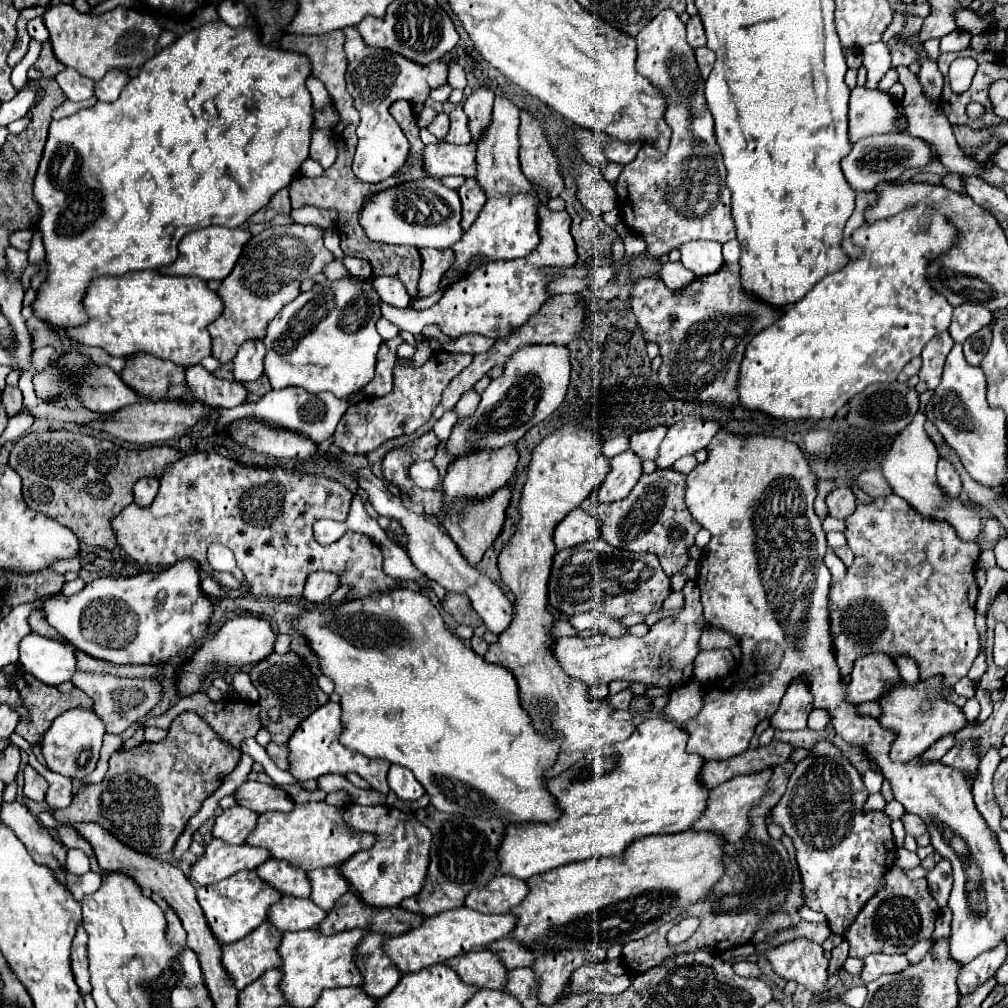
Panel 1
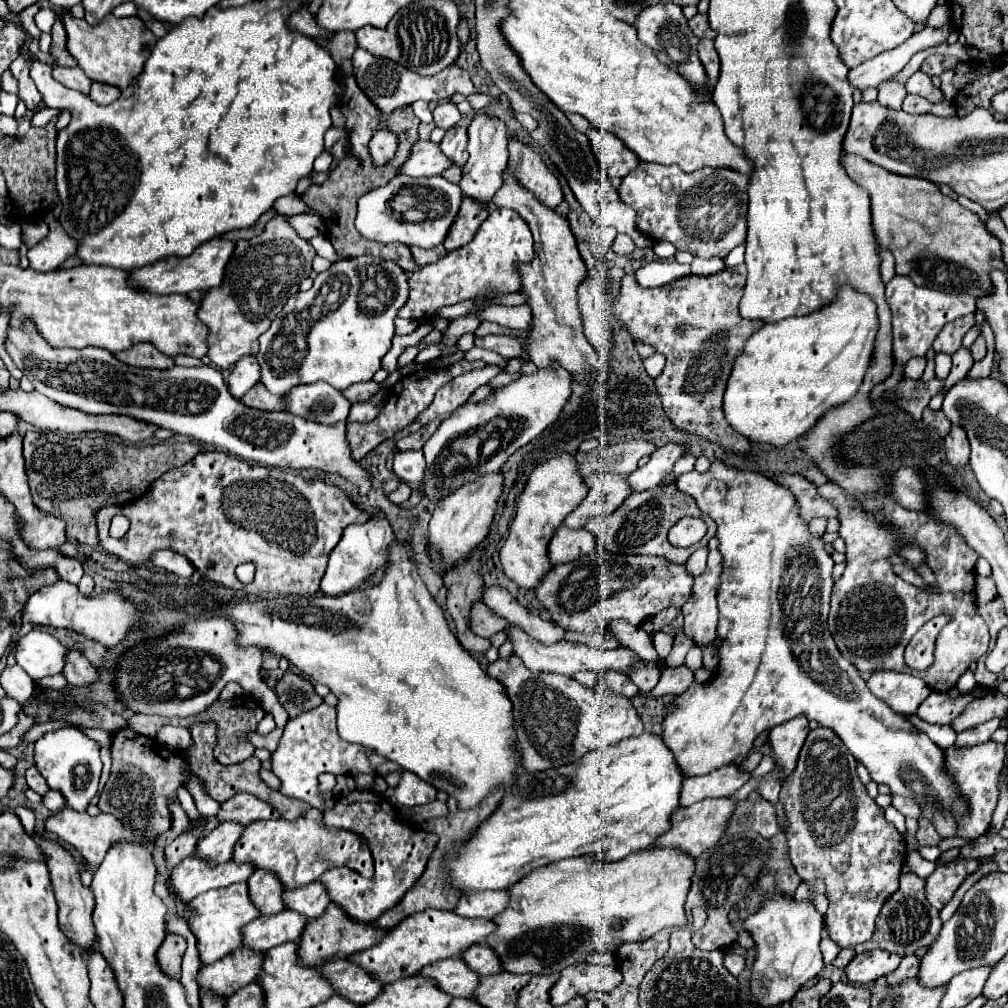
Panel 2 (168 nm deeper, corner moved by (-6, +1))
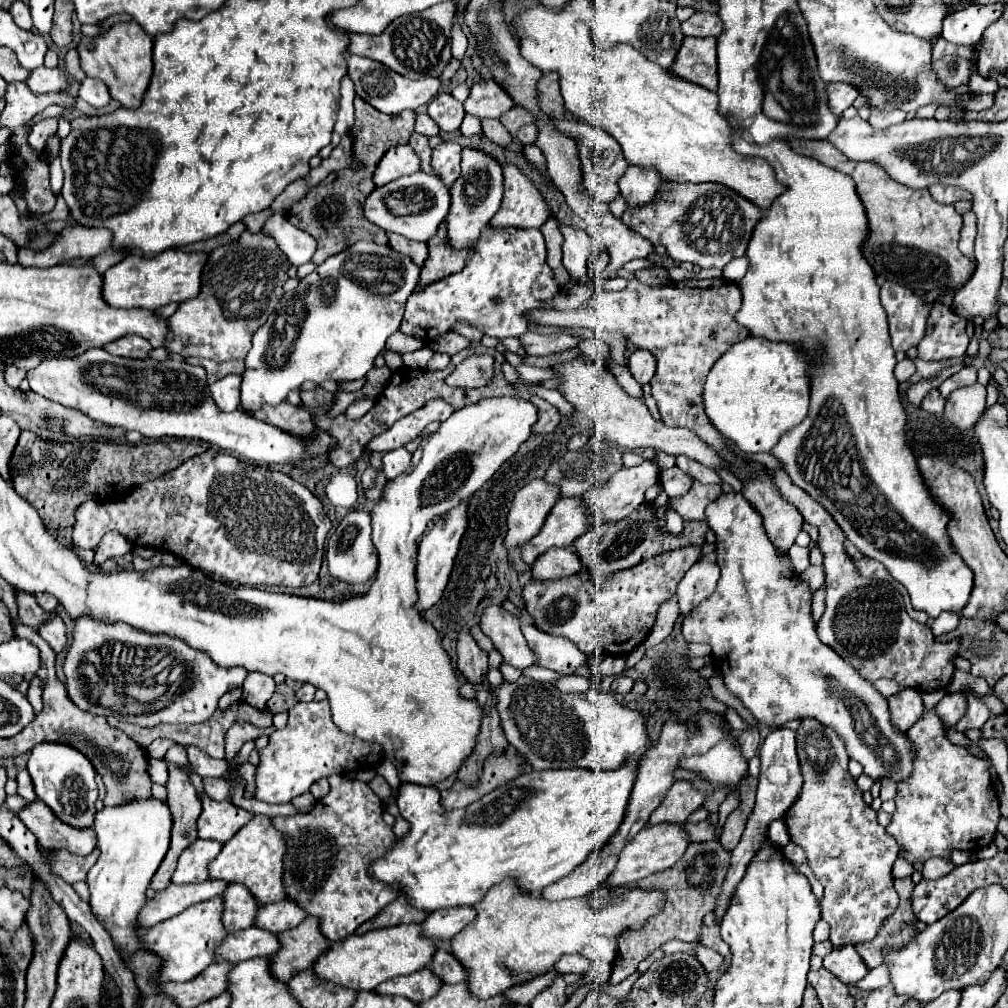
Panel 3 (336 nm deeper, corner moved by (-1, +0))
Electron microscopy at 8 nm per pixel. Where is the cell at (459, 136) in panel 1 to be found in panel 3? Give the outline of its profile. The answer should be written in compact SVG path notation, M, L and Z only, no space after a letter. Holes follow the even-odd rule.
M440 142L432 150L432 166L446 186L454 184L460 176L460 150L462 146L458 142Z

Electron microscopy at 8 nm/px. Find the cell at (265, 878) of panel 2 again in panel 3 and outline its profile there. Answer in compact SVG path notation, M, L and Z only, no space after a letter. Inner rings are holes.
M230 884L222 898L226 904L222 922L228 932L244 930L254 924L260 904L254 896L250 896L250 890L244 884Z

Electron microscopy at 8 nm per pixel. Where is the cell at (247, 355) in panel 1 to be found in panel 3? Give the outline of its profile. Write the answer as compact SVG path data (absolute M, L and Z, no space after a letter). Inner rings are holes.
M228 374L218 382L210 384L212 398L218 404L218 408L222 408L222 412L232 412L240 408L240 384L242 374Z

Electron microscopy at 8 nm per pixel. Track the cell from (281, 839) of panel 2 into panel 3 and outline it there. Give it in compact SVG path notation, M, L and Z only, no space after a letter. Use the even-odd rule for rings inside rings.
M254 816L244 828L240 828L234 838L230 838L222 852L210 862L210 878L220 878L226 882L242 882L250 888L260 904L270 904L286 898L284 892L284 856L286 856L286 836L276 830L268 816Z

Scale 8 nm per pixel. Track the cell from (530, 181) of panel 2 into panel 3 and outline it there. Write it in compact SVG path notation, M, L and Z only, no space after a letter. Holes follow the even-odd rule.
M504 164L504 198L492 226L540 228L550 218L550 206L534 182L514 164Z

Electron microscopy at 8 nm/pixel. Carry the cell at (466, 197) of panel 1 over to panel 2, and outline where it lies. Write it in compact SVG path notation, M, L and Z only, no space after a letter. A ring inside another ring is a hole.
M463 199L459 213L455 217L455 223L449 227L447 239L443 241L445 249L455 251L455 249L467 245L475 237L479 225L485 219L487 219L487 211L483 211L483 207L479 203L475 203L473 199Z

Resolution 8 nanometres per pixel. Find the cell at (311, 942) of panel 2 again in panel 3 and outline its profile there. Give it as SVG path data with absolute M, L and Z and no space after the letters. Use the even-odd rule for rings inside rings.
M308 916L296 928L278 934L278 938L282 946L272 958L272 970L282 982L288 982L296 972L312 968L314 962L330 948L328 938L320 932L316 916Z

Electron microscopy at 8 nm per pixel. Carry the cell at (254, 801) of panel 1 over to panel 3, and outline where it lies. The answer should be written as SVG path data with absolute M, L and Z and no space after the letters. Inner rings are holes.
M202 796L202 814L198 818L198 838L228 842L254 816L232 802L216 802Z

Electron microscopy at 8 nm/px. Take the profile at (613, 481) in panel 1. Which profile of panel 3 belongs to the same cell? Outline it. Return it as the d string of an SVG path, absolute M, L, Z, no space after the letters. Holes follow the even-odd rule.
M560 498L548 514L542 530L522 546L522 558L532 566L550 546L570 546L588 530L590 518L592 516L580 498Z

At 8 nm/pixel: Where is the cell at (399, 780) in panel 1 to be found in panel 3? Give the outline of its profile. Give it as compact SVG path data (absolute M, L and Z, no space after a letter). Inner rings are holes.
M626 760L616 770L588 770L588 768L568 768L568 770L530 770L522 776L498 786L490 794L472 802L464 810L444 812L438 802L438 790L420 784L400 784L396 792L396 804L410 822L410 834L396 842L396 846L378 862L372 864L370 874L378 880L388 880L388 884L398 884L406 894L410 904L418 910L440 910L450 906L472 906L486 890L504 878L516 878L526 892L538 892L560 878L572 874L592 850L602 850L614 832L618 832L624 822L626 806L638 776L638 766L634 760Z

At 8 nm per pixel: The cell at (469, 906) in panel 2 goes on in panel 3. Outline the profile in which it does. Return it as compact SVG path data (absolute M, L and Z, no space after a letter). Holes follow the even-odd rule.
M458 906L458 908L444 908L432 912L424 922L422 930L426 936L434 940L452 940L456 932L460 932L470 920L474 920L476 910L472 906Z

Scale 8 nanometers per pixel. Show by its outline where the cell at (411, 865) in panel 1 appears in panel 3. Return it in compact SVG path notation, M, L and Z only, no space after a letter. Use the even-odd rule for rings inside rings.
M330 776L328 782L330 792L310 812L276 816L272 824L288 838L286 896L320 920L320 930L328 940L338 942L398 898L400 890L394 884L376 880L368 872L370 864L384 856L398 838L383 820L382 801L368 784L342 776Z

